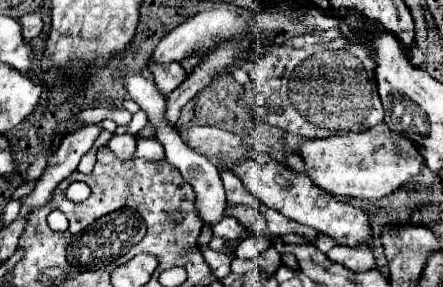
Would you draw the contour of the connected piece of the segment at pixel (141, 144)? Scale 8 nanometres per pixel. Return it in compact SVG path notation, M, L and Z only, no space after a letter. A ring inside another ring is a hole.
M140 137L134 157L146 157L150 161L160 161L160 159L164 159L162 143L158 139L152 139L152 137L150 139L148 137Z

